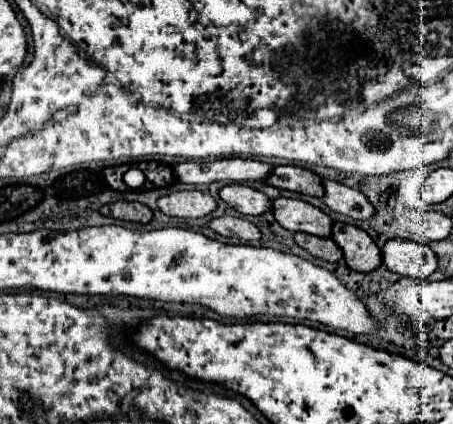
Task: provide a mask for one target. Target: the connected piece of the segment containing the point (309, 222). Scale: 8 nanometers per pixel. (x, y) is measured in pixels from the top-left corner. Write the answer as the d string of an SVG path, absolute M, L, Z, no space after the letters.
M279 197L273 201L273 213L275 219L293 233L303 231L317 237L331 237L331 217L301 199Z

